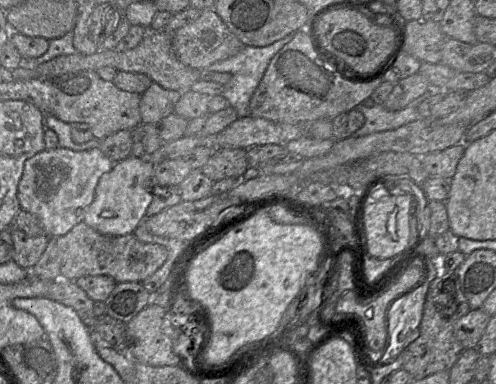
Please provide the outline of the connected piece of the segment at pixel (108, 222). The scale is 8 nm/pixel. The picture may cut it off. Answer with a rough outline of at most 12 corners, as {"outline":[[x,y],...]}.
{"outline":[[130,155],[100,177],[83,222],[133,233],[152,201],[154,164]]}

